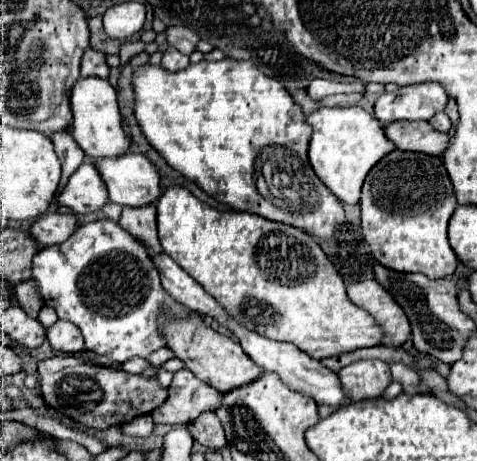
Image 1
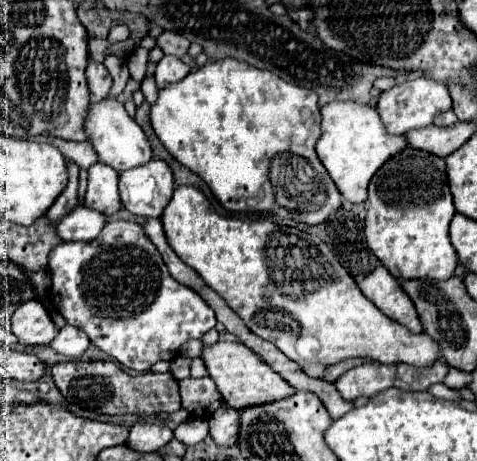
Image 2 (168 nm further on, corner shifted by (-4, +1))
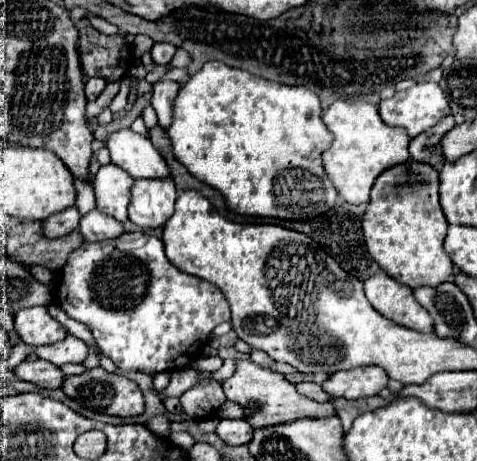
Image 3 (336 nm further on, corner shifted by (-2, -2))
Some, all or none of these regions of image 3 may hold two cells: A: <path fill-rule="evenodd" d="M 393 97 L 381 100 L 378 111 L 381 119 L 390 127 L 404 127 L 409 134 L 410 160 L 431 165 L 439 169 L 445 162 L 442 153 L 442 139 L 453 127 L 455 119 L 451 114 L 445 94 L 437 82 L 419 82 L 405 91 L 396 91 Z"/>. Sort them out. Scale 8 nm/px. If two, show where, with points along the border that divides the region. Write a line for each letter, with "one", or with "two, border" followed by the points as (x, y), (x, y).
A: two, border (451, 115), (448, 114), (436, 124), (410, 138)

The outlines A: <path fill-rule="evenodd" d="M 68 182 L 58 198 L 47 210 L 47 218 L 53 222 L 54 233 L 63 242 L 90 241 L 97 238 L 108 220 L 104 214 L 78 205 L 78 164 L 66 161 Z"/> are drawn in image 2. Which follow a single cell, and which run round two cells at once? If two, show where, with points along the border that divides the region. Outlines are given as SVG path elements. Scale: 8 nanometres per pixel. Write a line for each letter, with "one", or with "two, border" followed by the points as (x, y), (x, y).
A: two, border (77, 205), (65, 214), (55, 224)

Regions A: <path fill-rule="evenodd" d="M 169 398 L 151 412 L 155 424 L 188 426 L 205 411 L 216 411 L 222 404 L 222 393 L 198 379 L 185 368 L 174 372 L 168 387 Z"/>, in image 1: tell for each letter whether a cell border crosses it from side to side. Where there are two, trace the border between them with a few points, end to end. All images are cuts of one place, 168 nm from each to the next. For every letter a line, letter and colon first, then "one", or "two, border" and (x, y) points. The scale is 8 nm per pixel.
A: one

